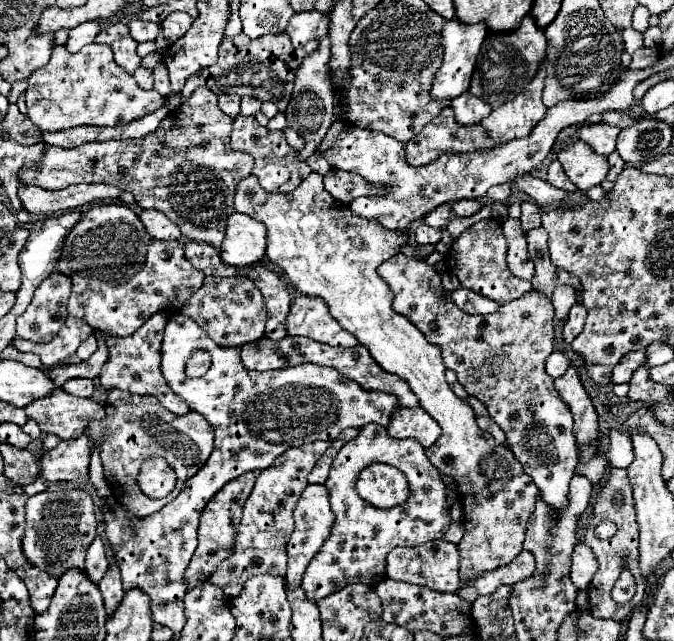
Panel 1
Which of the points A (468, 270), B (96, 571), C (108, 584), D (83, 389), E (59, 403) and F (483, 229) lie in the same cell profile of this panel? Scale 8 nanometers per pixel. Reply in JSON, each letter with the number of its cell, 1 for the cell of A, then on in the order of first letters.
{"A":1,"B":2,"C":3,"D":4,"E":5,"F":1}

